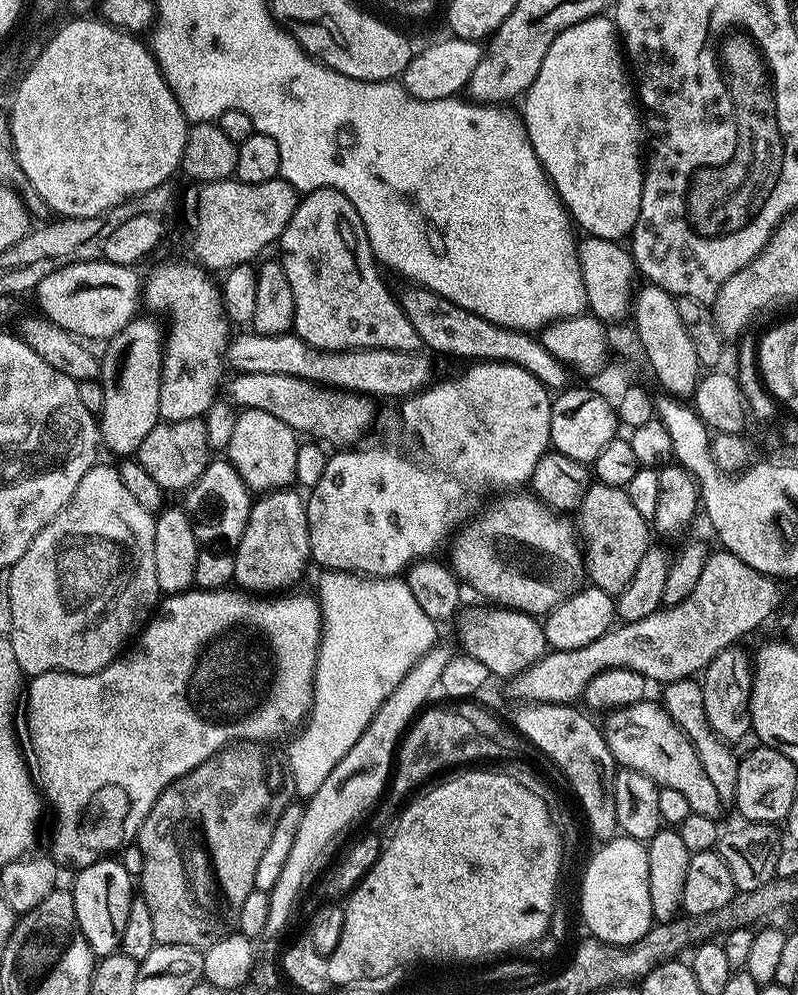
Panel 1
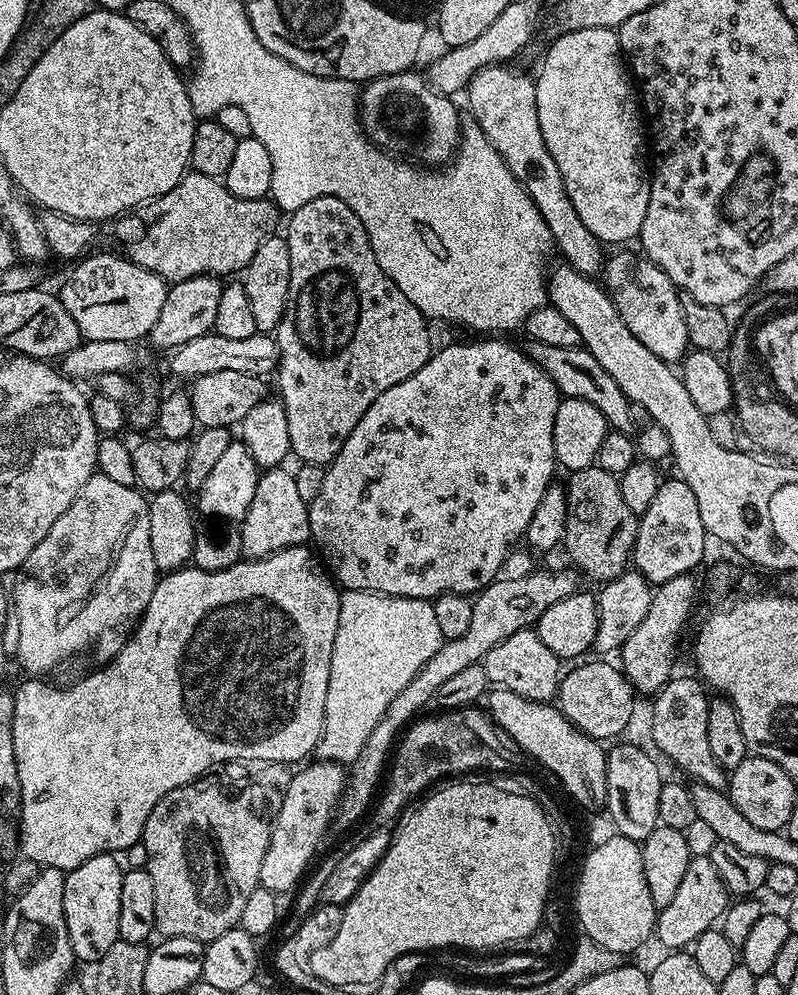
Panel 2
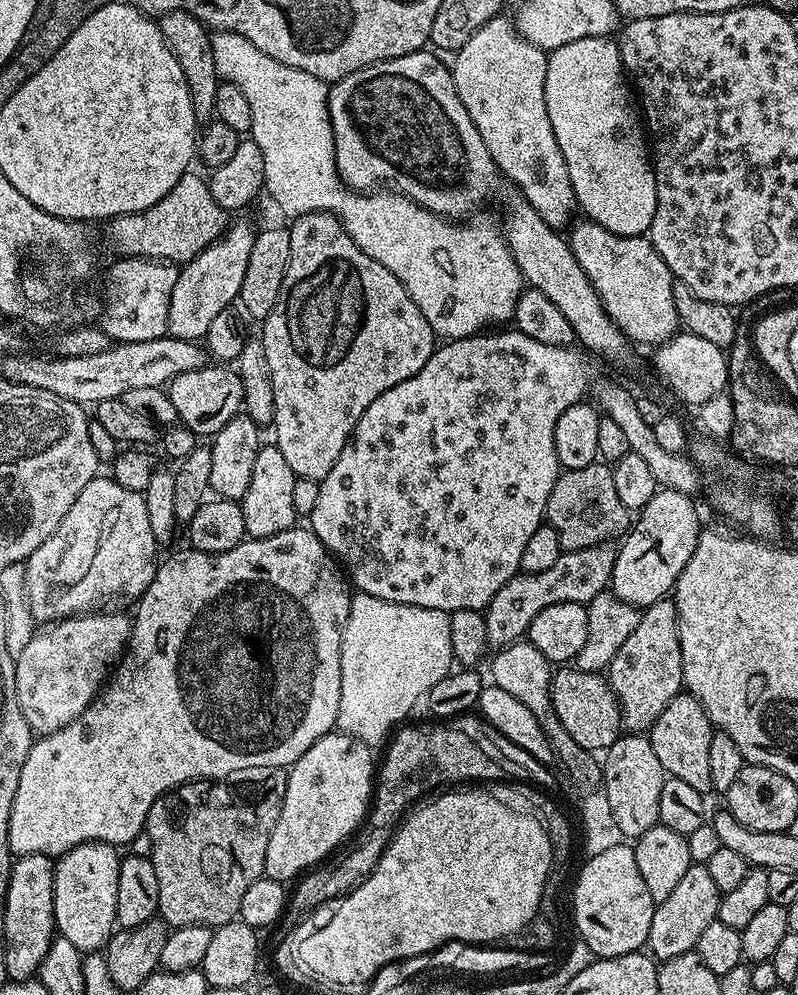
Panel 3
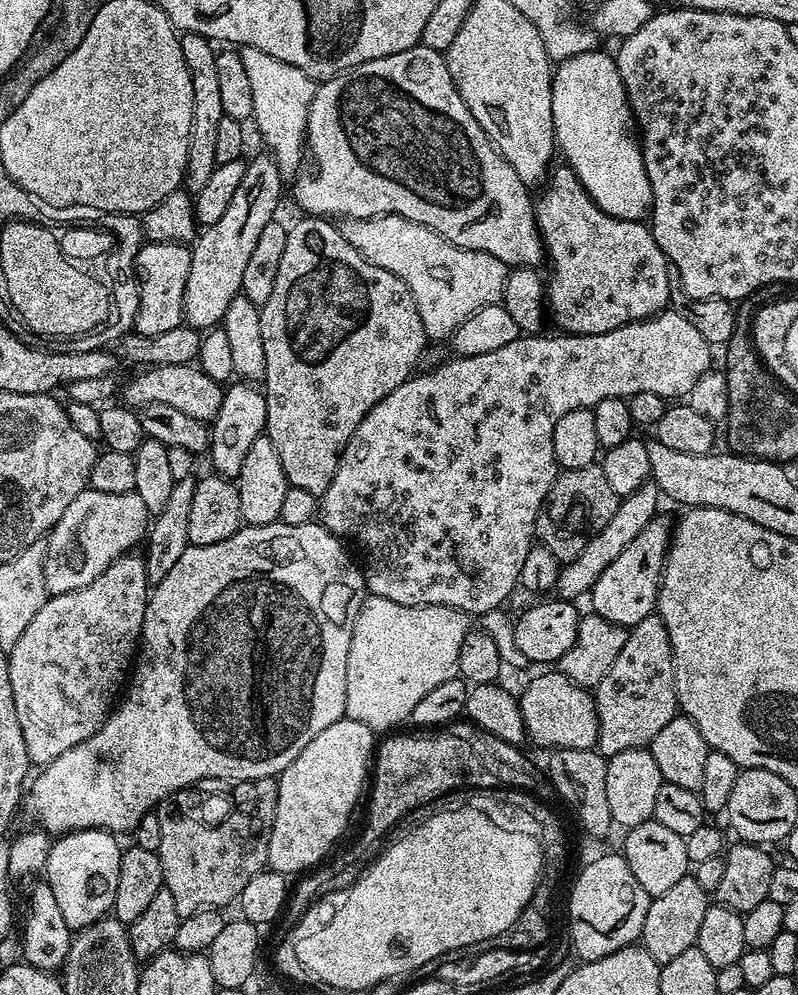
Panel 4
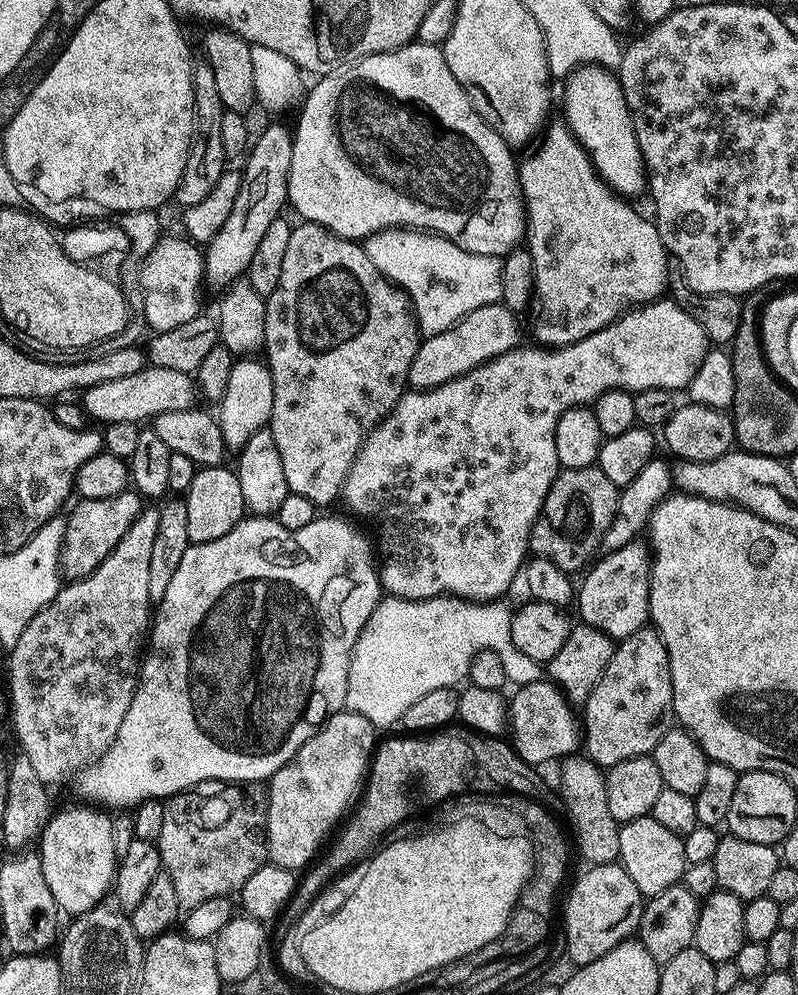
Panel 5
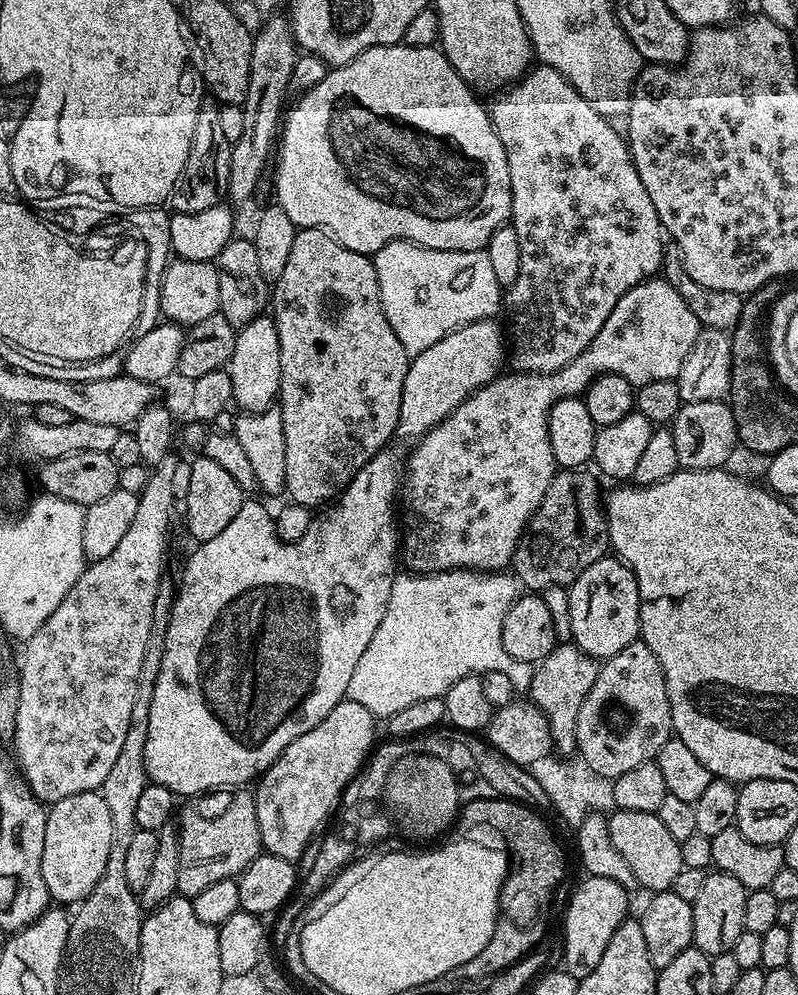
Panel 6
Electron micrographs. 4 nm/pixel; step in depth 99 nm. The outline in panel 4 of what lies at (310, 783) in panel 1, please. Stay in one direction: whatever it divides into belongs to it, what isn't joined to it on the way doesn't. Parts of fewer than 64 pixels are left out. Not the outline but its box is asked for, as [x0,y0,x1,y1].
[342,595,470,734]

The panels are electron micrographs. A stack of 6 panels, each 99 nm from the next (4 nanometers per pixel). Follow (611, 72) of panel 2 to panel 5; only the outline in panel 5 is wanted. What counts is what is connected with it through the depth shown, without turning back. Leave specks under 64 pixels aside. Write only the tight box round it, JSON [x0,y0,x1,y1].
[564,70,646,198]

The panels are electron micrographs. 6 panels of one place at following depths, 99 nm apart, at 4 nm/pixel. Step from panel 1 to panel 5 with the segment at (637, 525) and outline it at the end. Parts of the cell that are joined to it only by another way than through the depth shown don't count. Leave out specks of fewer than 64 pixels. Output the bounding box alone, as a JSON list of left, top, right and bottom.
[528,466,620,574]

